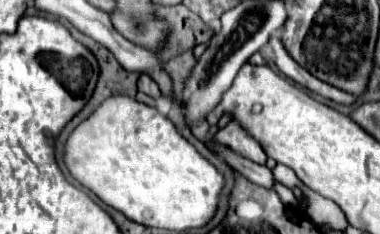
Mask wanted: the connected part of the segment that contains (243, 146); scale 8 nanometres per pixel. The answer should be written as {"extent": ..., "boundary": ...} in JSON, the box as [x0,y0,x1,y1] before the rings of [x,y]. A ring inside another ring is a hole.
{"extent":[216,122,266,162],"boundary":[[[230,122],[226,128],[222,128],[216,134],[218,142],[230,146],[232,150],[236,150],[238,154],[254,160],[254,162],[266,162],[266,152],[262,152],[262,146],[250,138],[250,134],[246,134],[246,130],[242,130],[242,126],[238,126],[238,122]]]}

